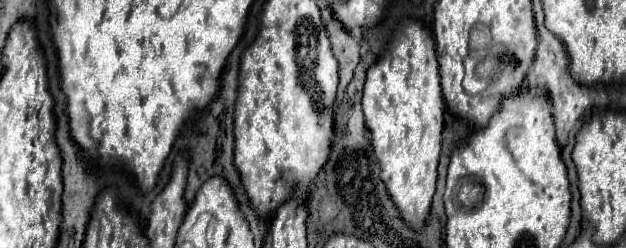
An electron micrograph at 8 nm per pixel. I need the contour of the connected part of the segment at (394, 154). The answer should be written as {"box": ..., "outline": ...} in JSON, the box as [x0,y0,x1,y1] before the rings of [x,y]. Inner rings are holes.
{"box":[363,22,445,230],"outline":[[[403,22],[385,54],[369,66],[363,90],[363,112],[371,132],[371,146],[381,166],[381,180],[393,204],[413,230],[423,230],[437,184],[445,102],[435,42],[421,24]]]}

